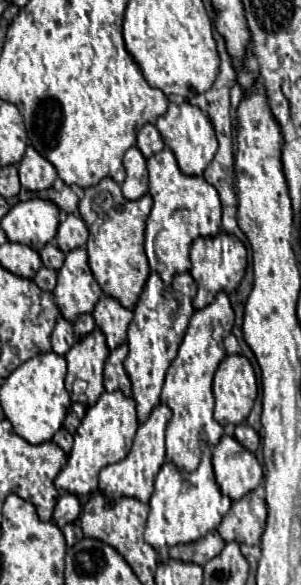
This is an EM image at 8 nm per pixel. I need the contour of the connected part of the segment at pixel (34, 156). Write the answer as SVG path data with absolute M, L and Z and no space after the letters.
M32 145L26 147L26 153L18 165L18 173L22 187L28 191L48 189L56 179L54 165L48 159L44 159L36 149L32 149Z

